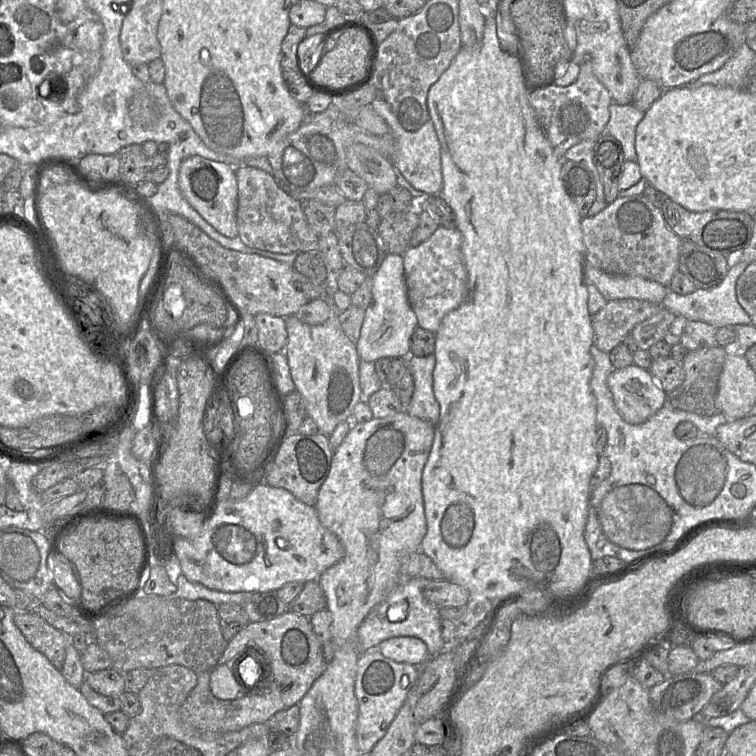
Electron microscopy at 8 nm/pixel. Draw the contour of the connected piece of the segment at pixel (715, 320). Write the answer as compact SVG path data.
M742 258L736 265L730 267L726 277L715 288L697 289L687 295L680 295L669 290L663 300L662 306L677 316L685 317L689 321L705 322L716 328L730 325L752 325L749 315L738 303L736 297L736 282L746 267L746 260Z

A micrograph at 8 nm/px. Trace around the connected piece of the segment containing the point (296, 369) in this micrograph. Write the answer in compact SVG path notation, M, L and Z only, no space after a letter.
M289 315L284 319L288 333L286 343L287 359L295 388L304 399L307 416L310 416L316 422L320 433L329 436L339 423L351 419L353 409L360 401L360 357L356 345L343 332L336 316L318 325L306 324L298 319L296 315Z

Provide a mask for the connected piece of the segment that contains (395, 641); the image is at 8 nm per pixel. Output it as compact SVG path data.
M416 637L389 638L381 642L378 649L389 659L415 666L422 666L431 658L426 643Z

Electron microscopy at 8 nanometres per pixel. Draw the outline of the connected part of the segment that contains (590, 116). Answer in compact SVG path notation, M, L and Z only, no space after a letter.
M586 62L580 64L579 75L573 84L565 87L554 85L529 93L529 104L554 154L561 161L565 160L564 155L572 146L584 140L596 141L606 131L612 102L609 91Z

